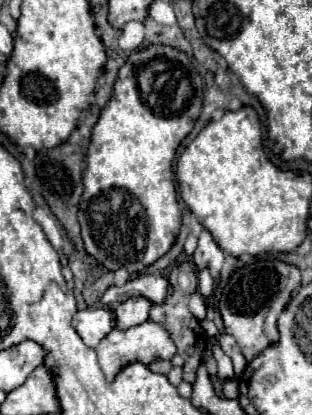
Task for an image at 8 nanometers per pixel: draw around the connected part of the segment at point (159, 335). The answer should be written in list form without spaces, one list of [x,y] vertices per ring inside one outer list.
[[[146,320],[144,324],[138,324],[138,326],[132,326],[128,330],[120,330],[120,328],[114,328],[98,346],[96,346],[96,352],[98,352],[98,362],[100,362],[100,368],[106,376],[106,380],[110,382],[116,372],[130,364],[130,362],[144,362],[144,364],[152,364],[154,360],[172,360],[172,356],[176,354],[176,346],[172,344],[172,338],[168,336],[168,332],[164,332],[164,326],[162,324],[156,324],[154,320]]]

